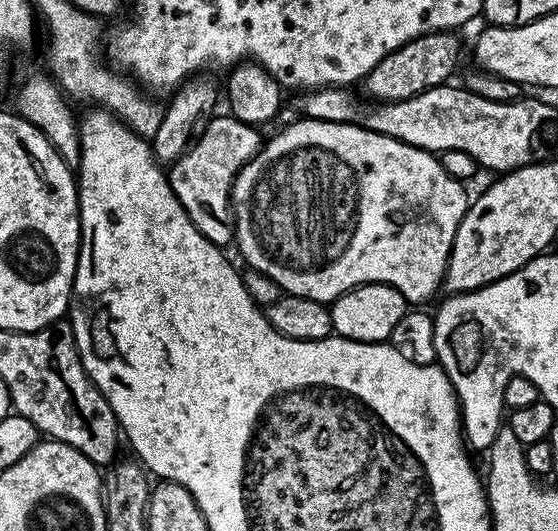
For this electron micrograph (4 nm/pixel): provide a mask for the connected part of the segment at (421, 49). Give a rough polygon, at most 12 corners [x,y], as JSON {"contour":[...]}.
{"contour":[[454,32],[394,49],[365,78],[375,103],[452,80]]}

